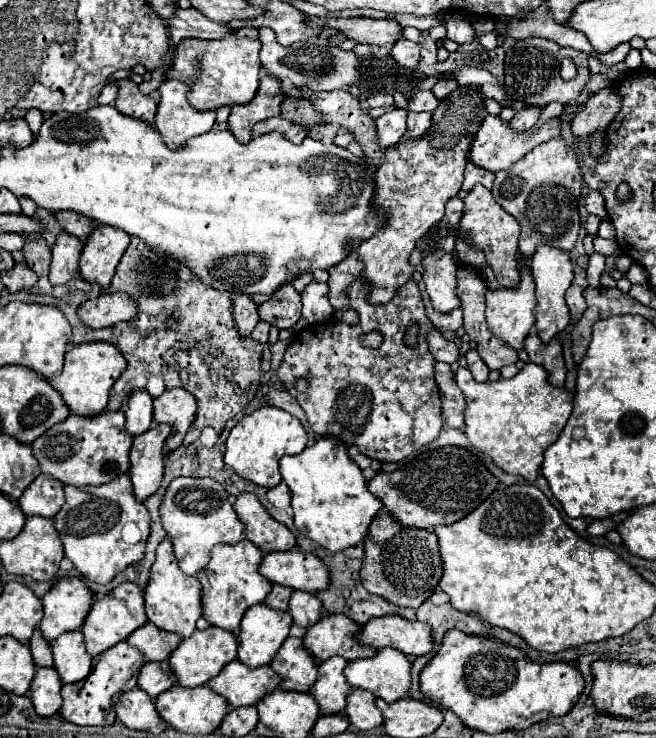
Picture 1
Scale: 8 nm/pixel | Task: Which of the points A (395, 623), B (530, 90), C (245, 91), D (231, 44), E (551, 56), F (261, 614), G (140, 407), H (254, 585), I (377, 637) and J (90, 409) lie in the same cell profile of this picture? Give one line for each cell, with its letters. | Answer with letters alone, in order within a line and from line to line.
A I
B E
C D
F
G
H
J

